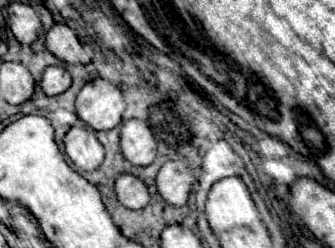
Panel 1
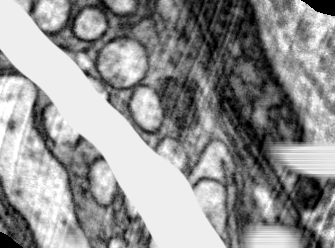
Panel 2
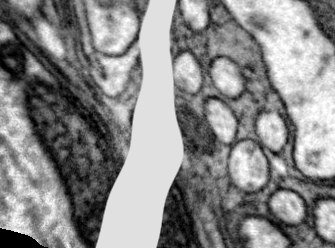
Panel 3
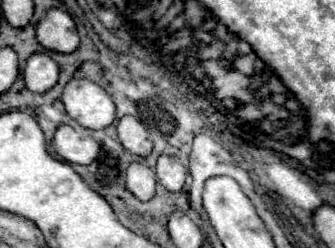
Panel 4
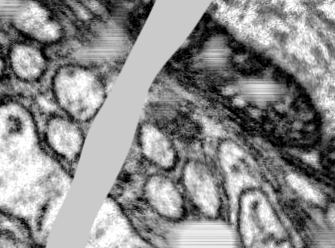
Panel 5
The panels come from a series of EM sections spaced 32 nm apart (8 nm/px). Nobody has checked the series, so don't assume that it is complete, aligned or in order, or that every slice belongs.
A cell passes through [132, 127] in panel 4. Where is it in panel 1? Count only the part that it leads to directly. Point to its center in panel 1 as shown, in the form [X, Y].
[137, 143]

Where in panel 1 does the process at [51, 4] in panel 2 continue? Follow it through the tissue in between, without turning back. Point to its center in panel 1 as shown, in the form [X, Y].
[16, 87]

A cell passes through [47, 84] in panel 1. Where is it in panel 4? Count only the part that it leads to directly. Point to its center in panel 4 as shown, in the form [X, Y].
[41, 73]

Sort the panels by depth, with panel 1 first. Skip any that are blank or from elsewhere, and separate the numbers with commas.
1, 2, 3, 5, 4

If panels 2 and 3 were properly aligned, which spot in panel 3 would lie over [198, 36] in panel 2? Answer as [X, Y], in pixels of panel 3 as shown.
[185, 194]

